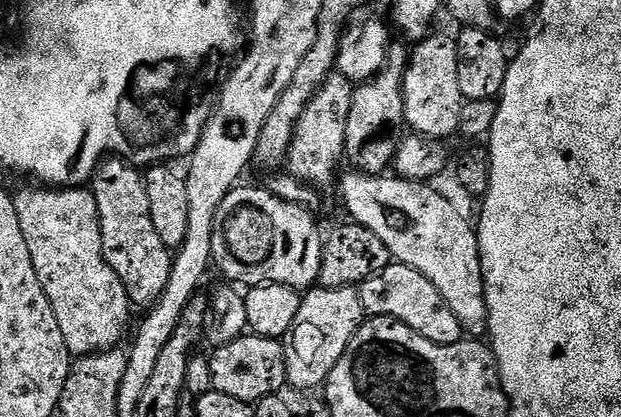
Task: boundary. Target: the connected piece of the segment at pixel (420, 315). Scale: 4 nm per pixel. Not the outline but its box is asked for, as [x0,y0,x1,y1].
[357,261,464,345]

